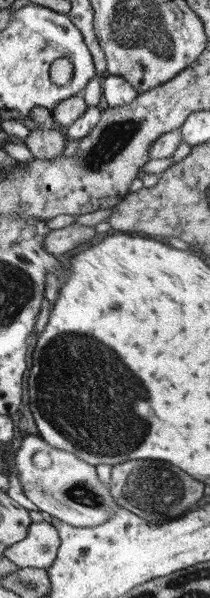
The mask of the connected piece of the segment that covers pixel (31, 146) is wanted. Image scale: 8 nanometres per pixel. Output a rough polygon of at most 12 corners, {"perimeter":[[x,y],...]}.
{"perimeter":[[34,128],[22,141],[36,159],[57,158],[65,133]]}

